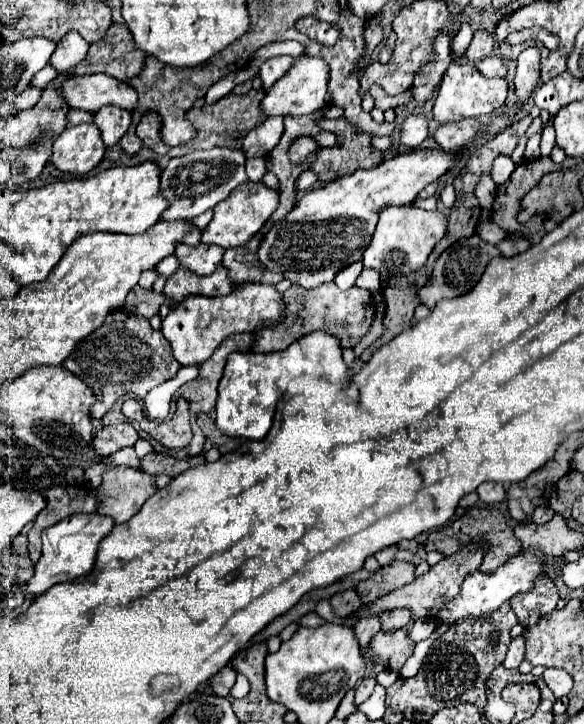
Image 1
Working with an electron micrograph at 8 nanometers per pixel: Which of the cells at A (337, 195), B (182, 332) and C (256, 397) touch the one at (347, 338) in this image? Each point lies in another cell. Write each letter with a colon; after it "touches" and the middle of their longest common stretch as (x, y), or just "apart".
A: touches (311, 288)
B: touches (276, 321)
C: touches (292, 341)

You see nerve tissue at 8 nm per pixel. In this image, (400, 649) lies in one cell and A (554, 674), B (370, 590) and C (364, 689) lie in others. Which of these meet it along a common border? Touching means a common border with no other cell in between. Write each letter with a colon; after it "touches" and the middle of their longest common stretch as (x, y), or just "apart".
A: apart
B: apart
C: apart

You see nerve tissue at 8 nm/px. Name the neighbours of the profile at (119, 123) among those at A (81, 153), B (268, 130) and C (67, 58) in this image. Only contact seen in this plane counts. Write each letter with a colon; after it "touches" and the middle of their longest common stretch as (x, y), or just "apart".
A: touches (100, 135)
B: apart
C: apart

